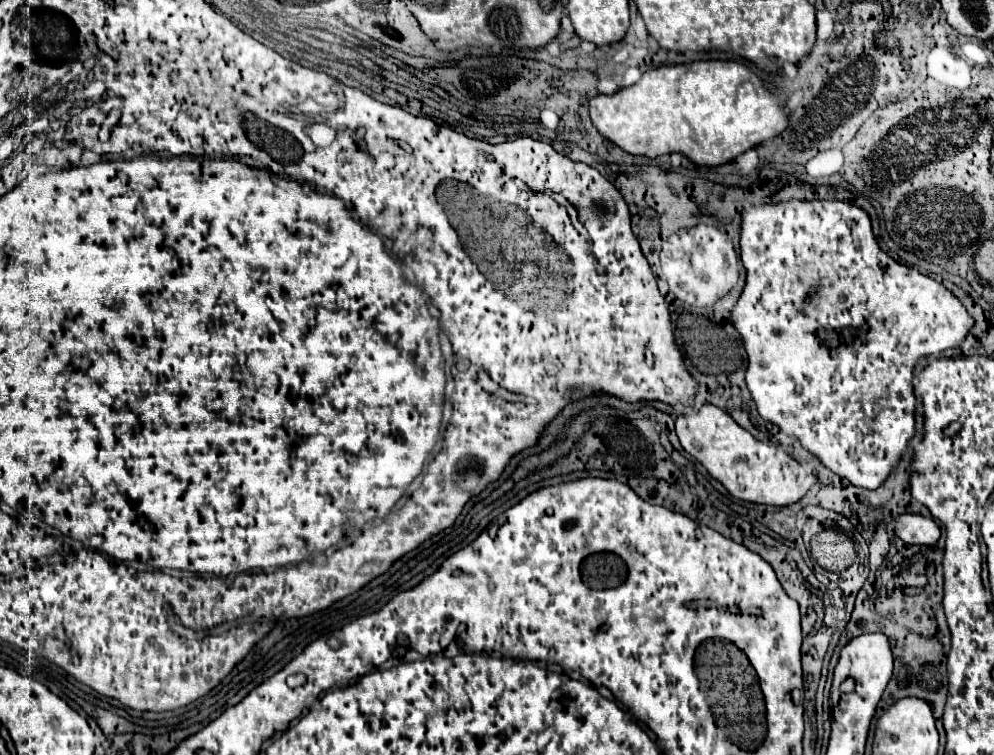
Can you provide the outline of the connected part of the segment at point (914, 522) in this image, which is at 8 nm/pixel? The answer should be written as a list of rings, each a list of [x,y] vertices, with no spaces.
[[[898,515],[893,519],[894,531],[909,545],[935,545],[941,531],[931,517],[921,515]]]

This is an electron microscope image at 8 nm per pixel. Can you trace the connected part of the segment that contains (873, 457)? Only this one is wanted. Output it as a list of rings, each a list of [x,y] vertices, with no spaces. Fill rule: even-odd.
[[[789,199],[781,203],[763,203],[751,205],[741,211],[741,231],[739,231],[739,245],[741,245],[741,261],[747,271],[745,287],[731,309],[727,321],[733,325],[743,341],[747,351],[747,371],[745,383],[751,393],[751,399],[757,407],[761,419],[771,421],[777,425],[785,435],[795,437],[803,449],[813,453],[827,469],[837,473],[839,477],[851,481],[855,487],[863,489],[877,489],[885,483],[891,469],[895,469],[907,449],[909,441],[915,437],[915,395],[913,395],[913,369],[919,359],[943,353],[945,349],[957,349],[965,341],[967,333],[973,329],[975,321],[965,311],[963,303],[941,283],[933,281],[931,277],[919,273],[913,267],[905,267],[889,257],[879,245],[871,229],[871,217],[865,209],[843,203],[843,201],[799,201]],[[867,325],[867,333],[859,333]],[[843,335],[857,335],[847,341]]]

